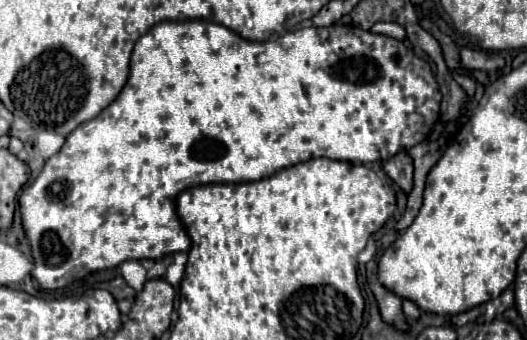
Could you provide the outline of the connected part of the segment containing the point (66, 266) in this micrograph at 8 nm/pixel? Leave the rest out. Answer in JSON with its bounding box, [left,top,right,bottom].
[19,20,441,290]

